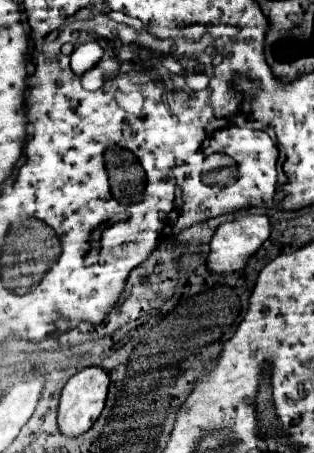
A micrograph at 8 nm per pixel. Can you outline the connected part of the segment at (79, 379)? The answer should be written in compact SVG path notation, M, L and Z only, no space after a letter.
M85 368L75 374L63 388L59 400L57 426L61 434L87 432L99 418L109 388L109 376L101 368Z

